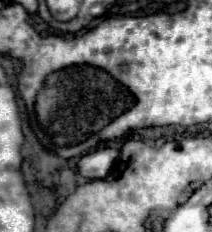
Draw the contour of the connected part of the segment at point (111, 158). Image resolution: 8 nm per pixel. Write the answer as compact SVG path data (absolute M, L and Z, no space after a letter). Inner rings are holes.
M100 148L78 160L78 172L90 180L104 178L110 172L112 164L118 160L118 156L120 154L116 148Z

